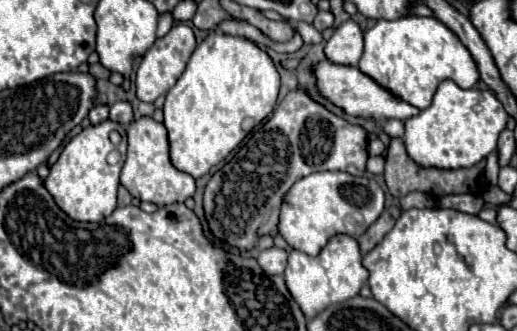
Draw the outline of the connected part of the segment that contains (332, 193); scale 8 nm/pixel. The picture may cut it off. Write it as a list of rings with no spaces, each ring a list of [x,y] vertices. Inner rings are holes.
[[[316,172],[294,182],[280,206],[278,232],[286,244],[304,254],[316,256],[330,236],[342,232],[358,238],[382,214],[384,192],[376,180],[348,172]]]

